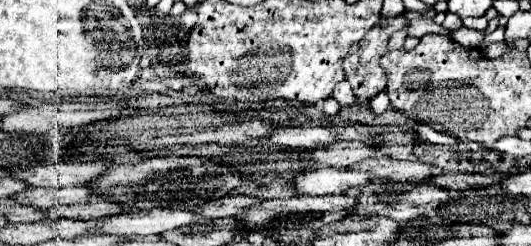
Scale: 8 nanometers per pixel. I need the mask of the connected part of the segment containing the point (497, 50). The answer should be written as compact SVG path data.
M505 42L491 43L486 48L482 49L482 53L485 57L495 59L502 56L508 51L507 44Z

